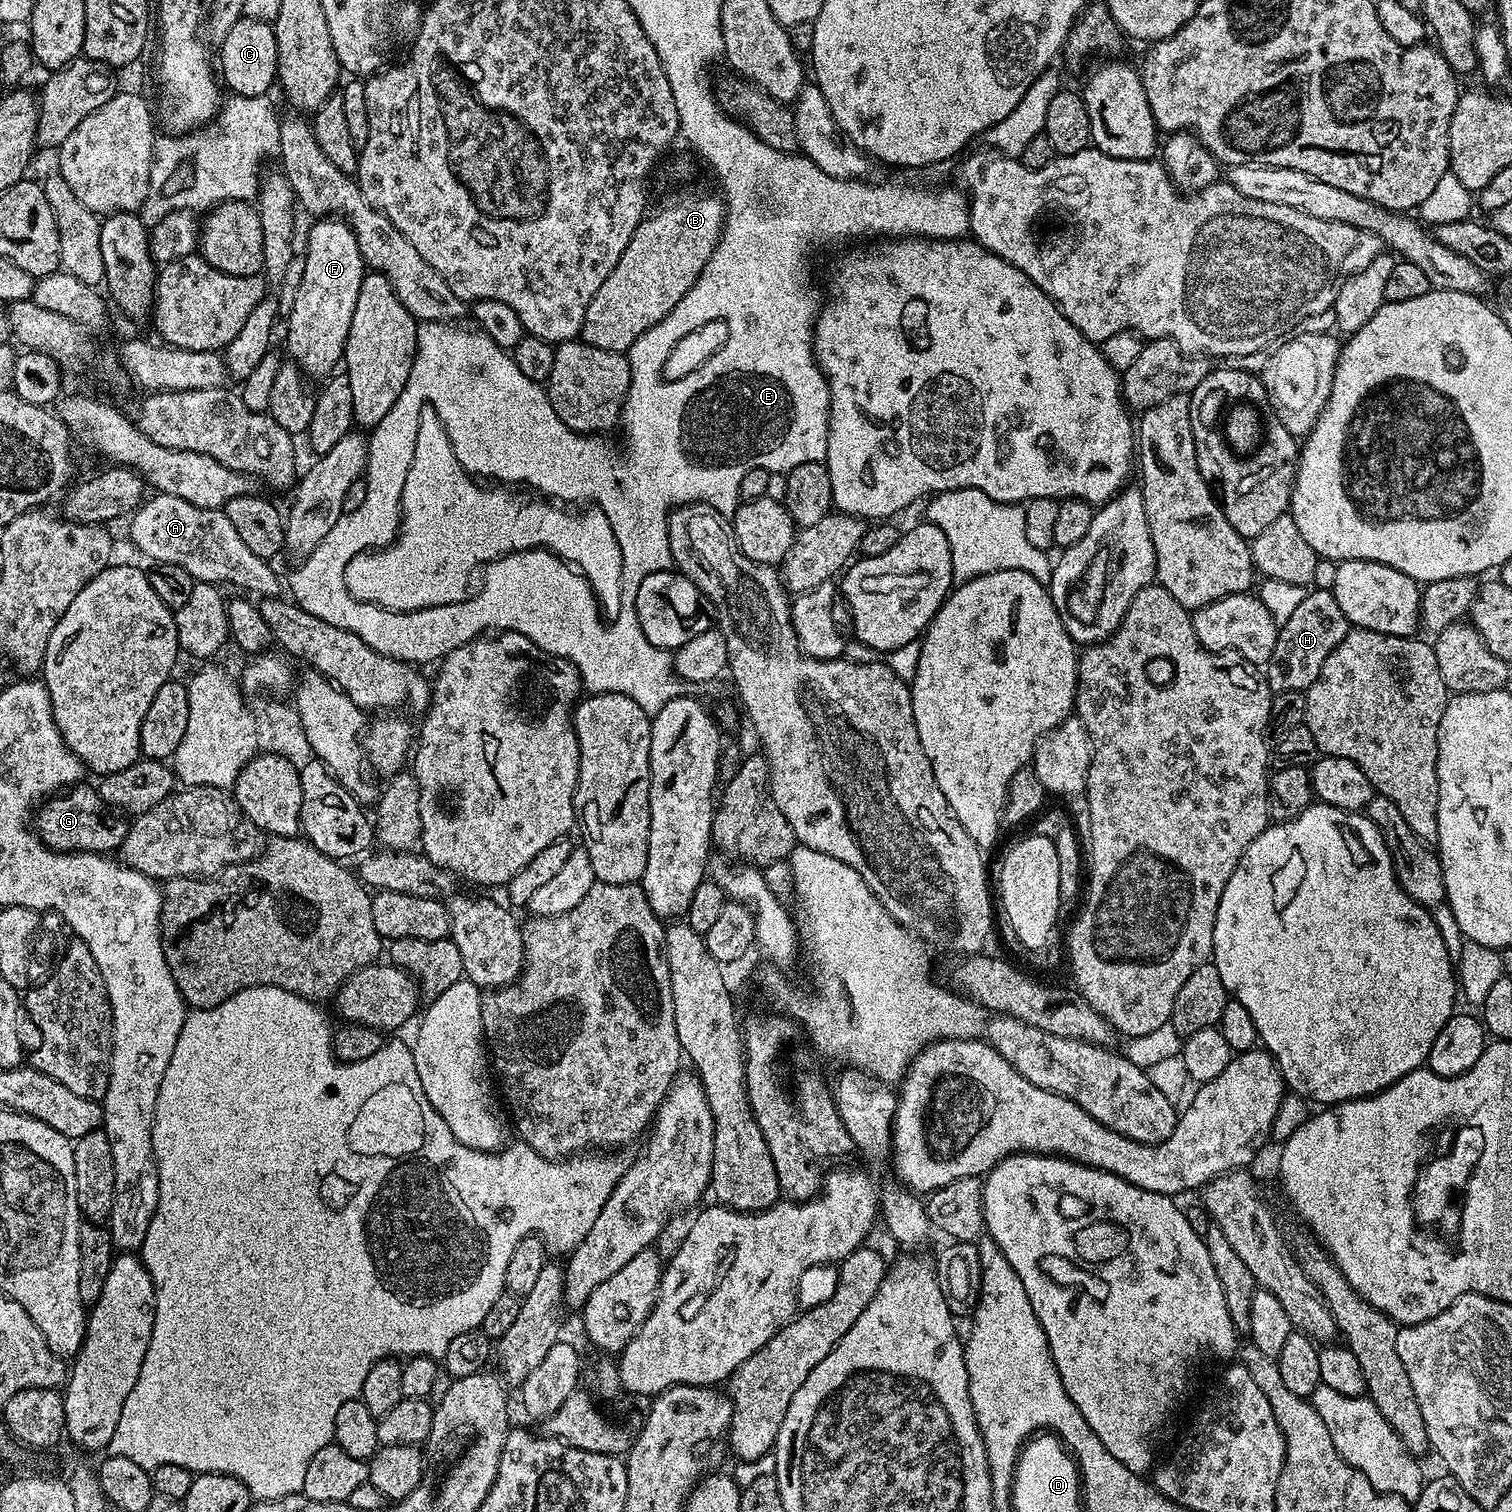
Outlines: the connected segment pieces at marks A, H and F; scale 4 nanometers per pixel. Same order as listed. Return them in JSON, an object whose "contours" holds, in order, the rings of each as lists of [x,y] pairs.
{"contours":[[[[163,494],[153,497],[153,500],[145,499],[130,516],[132,544],[142,555],[149,556],[149,561],[182,566],[186,574],[201,584],[233,584],[236,588],[257,592],[260,598],[281,595],[280,580],[271,568],[273,565],[247,548],[224,511],[194,506],[182,498]]],[[[1326,589],[1308,591],[1310,592],[1293,606],[1288,621],[1279,625],[1274,654],[1266,665],[1266,679],[1273,693],[1307,693],[1322,670],[1322,662],[1330,658],[1338,642],[1342,642],[1342,638],[1346,638],[1348,633],[1348,619],[1346,614],[1342,614],[1342,606],[1338,606],[1334,594]]],[[[320,218],[314,224],[308,232],[308,249],[302,252],[302,282],[298,282],[298,294],[294,294],[294,302],[287,309],[288,352],[301,372],[327,378],[343,361],[344,343],[350,334],[350,318],[354,318],[354,302],[358,302],[366,265],[347,222]]]]}

